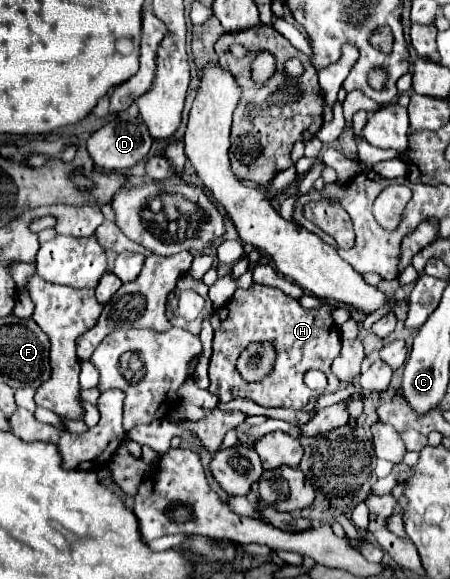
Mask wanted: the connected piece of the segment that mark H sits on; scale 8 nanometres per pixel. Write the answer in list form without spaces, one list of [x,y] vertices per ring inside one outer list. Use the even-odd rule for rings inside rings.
[[[255,283],[251,289],[237,289],[233,297],[213,315],[213,355],[209,363],[209,393],[217,395],[221,403],[235,397],[245,397],[261,407],[287,407],[305,409],[313,397],[311,389],[305,387],[303,375],[309,369],[327,373],[329,393],[339,389],[339,379],[331,371],[331,361],[341,351],[341,335],[331,317],[335,305],[323,303],[317,309],[303,309],[295,299],[283,291]],[[251,341],[273,341],[277,347],[275,369],[261,383],[245,383],[235,371],[239,353]]]

